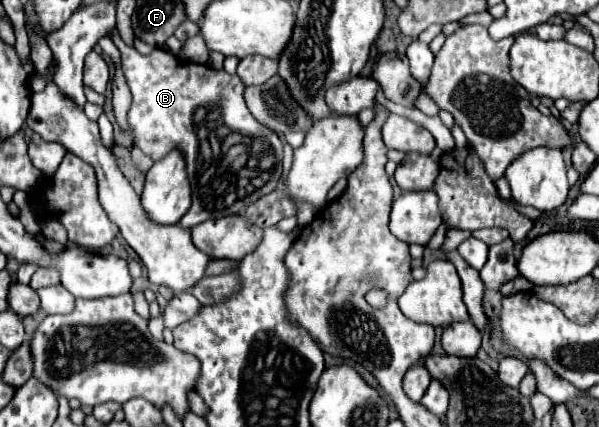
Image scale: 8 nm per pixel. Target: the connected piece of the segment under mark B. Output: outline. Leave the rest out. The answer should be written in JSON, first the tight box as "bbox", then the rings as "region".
{"bbox":[109,29,283,229],"region":[[[115,29],[113,33],[109,33],[109,37],[121,51],[121,69],[133,93],[133,103],[127,115],[133,133],[133,145],[139,147],[145,155],[149,155],[153,161],[163,159],[173,149],[179,149],[183,153],[193,191],[193,203],[191,209],[179,221],[181,227],[191,229],[207,219],[239,215],[249,205],[259,201],[263,195],[269,195],[271,191],[277,189],[281,179],[283,145],[275,131],[261,125],[249,113],[243,99],[245,85],[237,75],[211,69],[209,65],[179,61],[173,53],[163,49],[155,49],[151,55],[141,55],[133,47],[127,47]]]}

